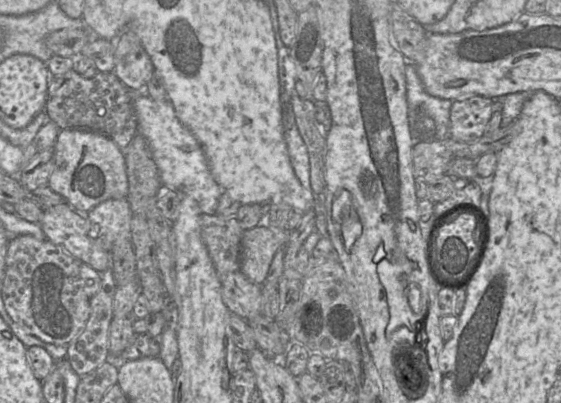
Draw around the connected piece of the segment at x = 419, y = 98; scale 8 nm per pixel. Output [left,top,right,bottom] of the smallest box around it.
[405,62,454,139]

